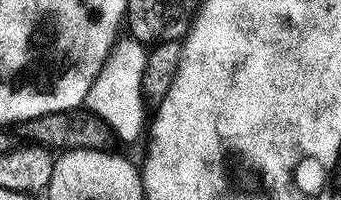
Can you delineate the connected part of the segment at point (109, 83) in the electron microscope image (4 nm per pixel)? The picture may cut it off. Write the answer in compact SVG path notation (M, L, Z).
M133 37L119 38L109 53L96 81L88 89L83 106L100 116L109 125L111 132L124 141L136 140L146 127L146 102L142 95L144 65L147 64L147 48Z

